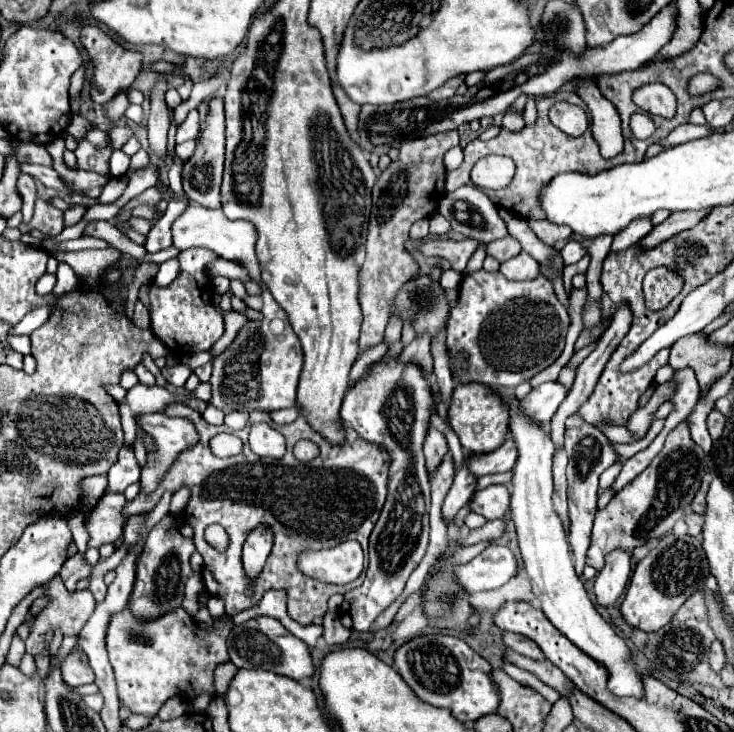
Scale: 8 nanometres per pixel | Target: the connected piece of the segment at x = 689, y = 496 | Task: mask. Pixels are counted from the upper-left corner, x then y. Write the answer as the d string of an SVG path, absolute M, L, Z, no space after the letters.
M681 422L669 432L665 446L655 456L655 460L633 482L617 492L603 510L595 514L591 546L587 550L587 564L595 570L603 570L605 556L615 548L633 550L637 546L645 546L653 538L667 534L675 526L675 522L689 510L695 492L701 486L703 474L705 452L693 442L689 424Z

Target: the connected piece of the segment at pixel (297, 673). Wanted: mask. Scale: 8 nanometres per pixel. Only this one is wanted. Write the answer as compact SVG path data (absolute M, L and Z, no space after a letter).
M259 616L253 620L247 620L243 624L233 626L229 632L229 658L237 668L249 668L249 670L271 670L281 676L289 676L293 680L309 678L315 670L309 650L305 642L301 642L297 636L289 634L285 626L269 616Z

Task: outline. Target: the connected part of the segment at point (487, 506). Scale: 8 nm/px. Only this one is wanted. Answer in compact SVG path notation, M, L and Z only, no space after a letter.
M503 484L487 486L485 490L475 492L471 510L485 516L487 520L505 518L509 514L509 500L511 500L511 494L509 494L507 486L503 486Z

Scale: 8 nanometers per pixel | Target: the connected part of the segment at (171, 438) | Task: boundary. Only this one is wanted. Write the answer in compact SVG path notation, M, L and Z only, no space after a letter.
M137 414L135 422L155 438L157 452L147 454L147 466L141 472L141 490L155 490L161 476L177 458L179 452L193 446L197 430L185 418L169 418L165 414Z

